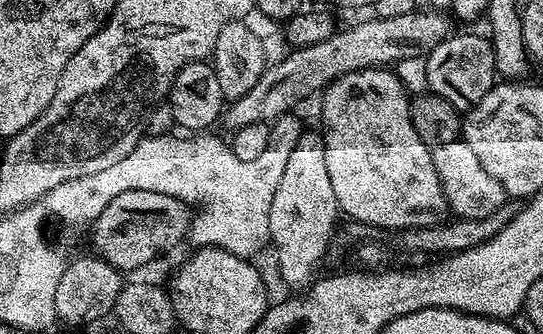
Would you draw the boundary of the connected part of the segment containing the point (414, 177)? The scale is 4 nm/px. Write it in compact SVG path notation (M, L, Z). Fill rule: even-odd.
M386 66L349 72L326 85L320 96L321 100L322 120L327 124L326 132L324 131L324 162L328 166L328 175L332 180L333 193L343 217L351 216L352 219L359 220L362 224L371 224L374 228L398 228L397 230L436 226L447 219L446 199L444 198L442 183L436 174L432 150L427 144L420 142L420 134L416 134L416 126L412 126L412 118L410 117L411 97L407 93L406 87L399 80L397 72Z

